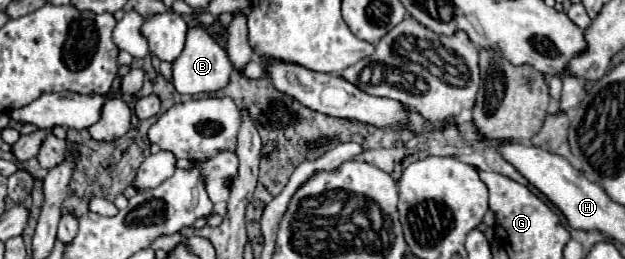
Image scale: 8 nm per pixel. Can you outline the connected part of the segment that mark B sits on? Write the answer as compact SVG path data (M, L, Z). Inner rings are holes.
M201 26L189 28L187 32L187 46L183 54L173 62L173 86L181 94L201 94L201 92L217 92L229 84L233 66L227 58L225 48L207 34Z

